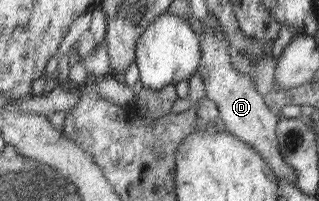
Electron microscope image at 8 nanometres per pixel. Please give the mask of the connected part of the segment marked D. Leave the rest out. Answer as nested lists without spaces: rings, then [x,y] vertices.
[[[204,24],[203,26],[202,33],[199,34],[202,45],[202,62],[199,64],[197,73],[205,84],[207,98],[217,105],[220,112],[219,119],[224,123],[227,131],[239,137],[239,140],[246,141],[251,148],[255,148],[261,153],[278,177],[279,183],[281,180],[288,180],[297,185],[298,172],[287,162],[278,147],[277,128],[282,117],[281,114],[273,112],[265,105],[263,95],[255,90],[249,75],[241,75],[233,68],[231,63],[233,52],[230,52],[233,49],[226,39],[226,34],[223,32],[216,37],[213,31],[206,29]]]

